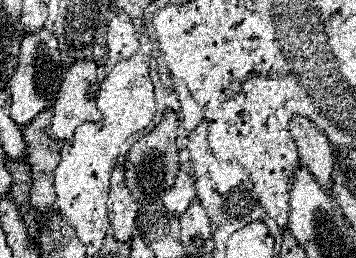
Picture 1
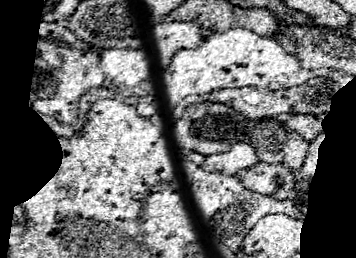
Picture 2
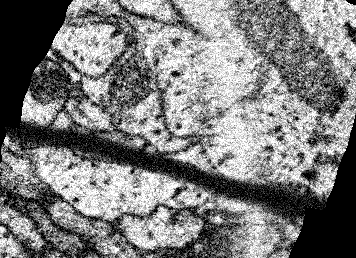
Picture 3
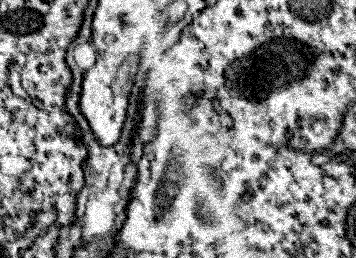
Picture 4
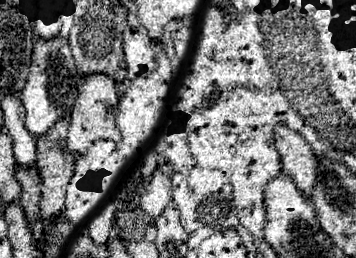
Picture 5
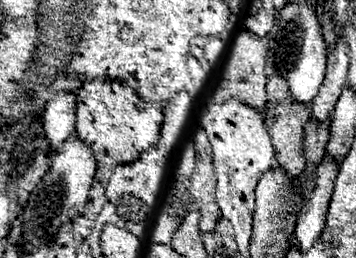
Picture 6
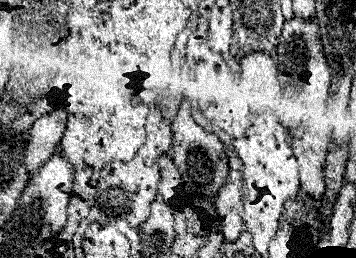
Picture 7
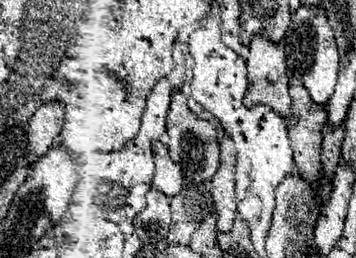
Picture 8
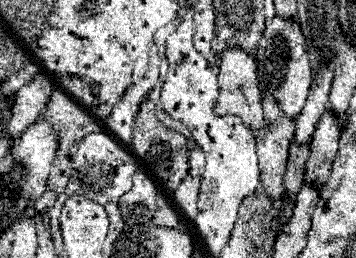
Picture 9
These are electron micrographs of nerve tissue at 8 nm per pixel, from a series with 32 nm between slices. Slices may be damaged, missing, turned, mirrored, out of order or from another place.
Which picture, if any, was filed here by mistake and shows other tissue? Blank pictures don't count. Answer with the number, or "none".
4

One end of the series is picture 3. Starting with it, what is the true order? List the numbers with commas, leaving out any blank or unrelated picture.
3, 2, 1, 5, 7, 9, 8, 6

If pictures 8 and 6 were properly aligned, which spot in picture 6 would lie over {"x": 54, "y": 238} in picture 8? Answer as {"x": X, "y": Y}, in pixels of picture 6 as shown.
{"x": 71, "y": 238}

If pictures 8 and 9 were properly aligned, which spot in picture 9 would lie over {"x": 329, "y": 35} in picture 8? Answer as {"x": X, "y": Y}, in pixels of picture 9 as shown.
{"x": 303, "y": 44}

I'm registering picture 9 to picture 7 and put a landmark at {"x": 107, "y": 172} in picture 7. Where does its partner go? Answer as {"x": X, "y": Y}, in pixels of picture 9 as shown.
{"x": 89, "y": 145}

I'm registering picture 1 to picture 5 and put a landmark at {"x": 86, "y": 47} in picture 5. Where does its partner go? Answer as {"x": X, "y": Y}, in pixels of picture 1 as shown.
{"x": 71, "y": 33}

